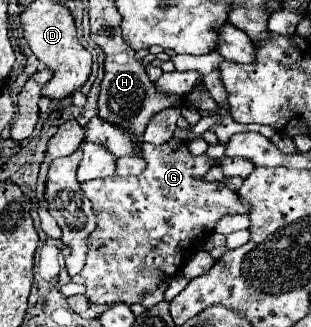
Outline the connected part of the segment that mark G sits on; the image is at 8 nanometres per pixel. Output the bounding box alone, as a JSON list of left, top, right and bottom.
[72,137,248,305]

